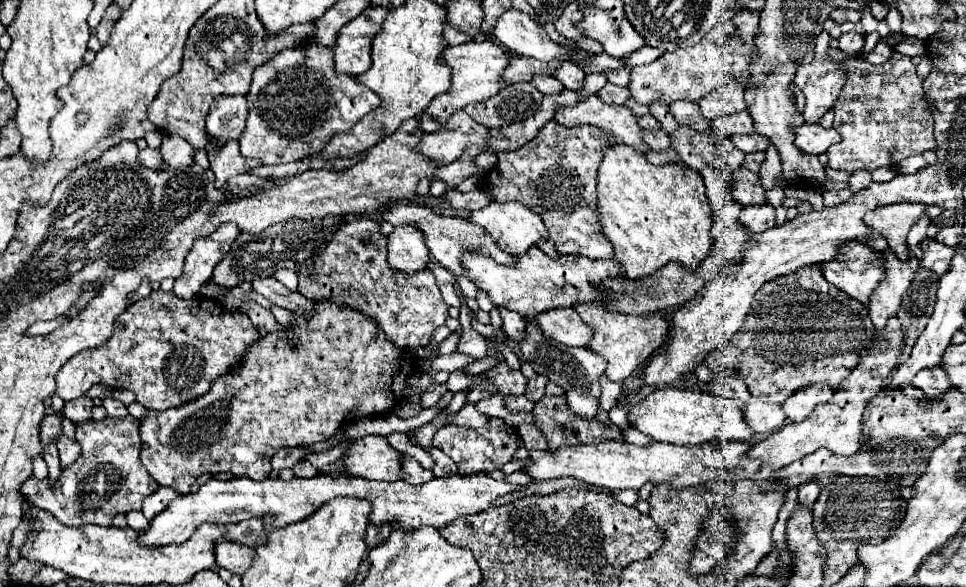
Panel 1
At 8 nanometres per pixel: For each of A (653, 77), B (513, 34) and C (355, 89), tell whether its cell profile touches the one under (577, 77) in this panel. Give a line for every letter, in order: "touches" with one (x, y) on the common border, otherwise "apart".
A: apart
B: touches (567, 60)
C: apart

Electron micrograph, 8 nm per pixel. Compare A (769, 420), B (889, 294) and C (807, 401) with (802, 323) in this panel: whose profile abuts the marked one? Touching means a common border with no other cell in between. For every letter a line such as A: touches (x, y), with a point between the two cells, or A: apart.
A: touches (766, 402)
B: touches (871, 320)
C: touches (807, 384)

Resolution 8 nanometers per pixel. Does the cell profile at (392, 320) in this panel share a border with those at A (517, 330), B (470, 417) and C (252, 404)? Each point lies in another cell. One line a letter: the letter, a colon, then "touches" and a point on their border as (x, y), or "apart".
A: apart
B: apart
C: touches (369, 316)

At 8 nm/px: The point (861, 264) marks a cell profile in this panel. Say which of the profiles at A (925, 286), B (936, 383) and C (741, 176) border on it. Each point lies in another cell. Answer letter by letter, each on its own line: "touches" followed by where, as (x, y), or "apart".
A: apart
B: apart
C: apart

